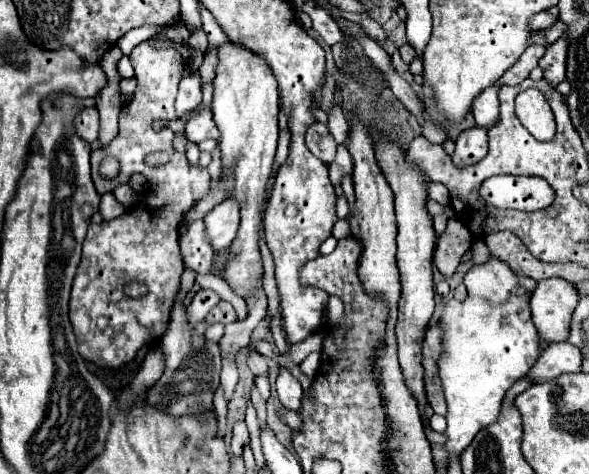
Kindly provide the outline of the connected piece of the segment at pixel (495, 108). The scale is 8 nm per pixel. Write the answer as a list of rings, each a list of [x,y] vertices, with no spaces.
[[[491,85],[487,87],[475,101],[473,101],[473,117],[479,127],[489,127],[499,119],[499,87],[501,85]]]

